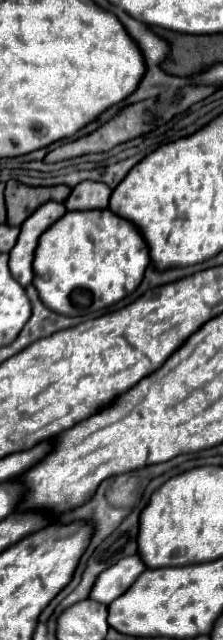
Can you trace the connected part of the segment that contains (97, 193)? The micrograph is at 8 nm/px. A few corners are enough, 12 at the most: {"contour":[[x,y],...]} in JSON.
{"contour":[[82,181],[64,201],[66,211],[106,209],[110,189]]}

